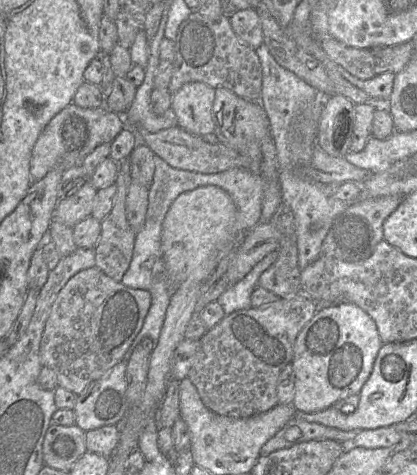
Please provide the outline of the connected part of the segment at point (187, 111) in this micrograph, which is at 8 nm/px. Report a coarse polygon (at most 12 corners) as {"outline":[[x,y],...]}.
{"outline":[[189,82],[172,94],[178,126],[213,134],[215,89]]}

